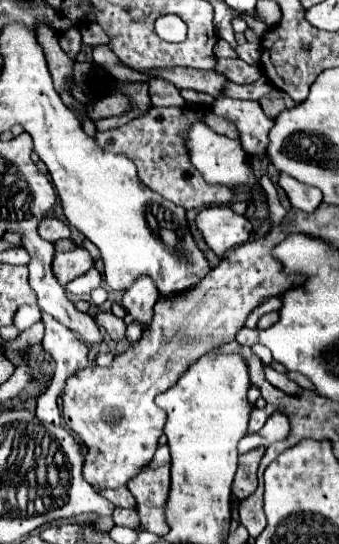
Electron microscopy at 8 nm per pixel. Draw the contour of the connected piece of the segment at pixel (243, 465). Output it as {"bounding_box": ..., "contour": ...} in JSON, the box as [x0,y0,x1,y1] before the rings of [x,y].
{"bounding_box":[232,448,267,500],"contour":[[[255,448],[247,454],[239,455],[238,468],[232,483],[232,494],[245,500],[257,488],[257,468],[267,448]]]}

